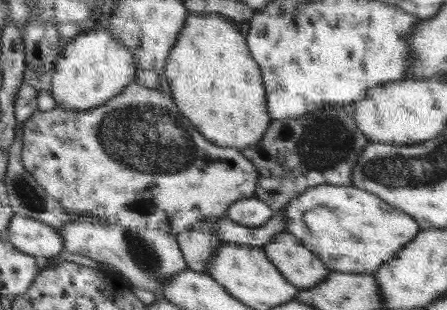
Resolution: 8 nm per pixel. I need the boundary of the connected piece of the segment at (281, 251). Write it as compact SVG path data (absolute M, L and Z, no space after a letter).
M283 231L273 236L273 241L262 248L272 263L297 288L312 289L329 279L331 268L314 252L309 251L292 233Z

